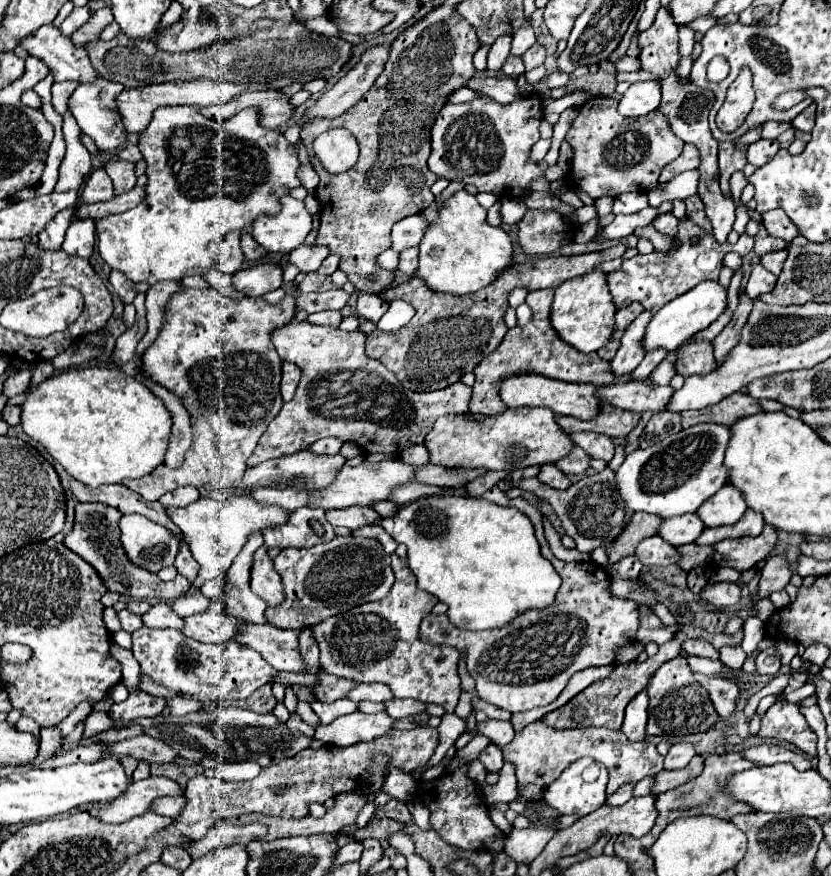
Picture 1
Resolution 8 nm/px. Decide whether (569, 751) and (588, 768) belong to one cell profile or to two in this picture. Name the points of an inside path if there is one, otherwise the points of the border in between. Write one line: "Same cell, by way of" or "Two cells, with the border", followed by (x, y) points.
Two cells, with the border (544, 789), (549, 787), (562, 774), (562, 771), (570, 767), (572, 763), (584, 757), (591, 757), (594, 761), (606, 766), (608, 770), (607, 796)

